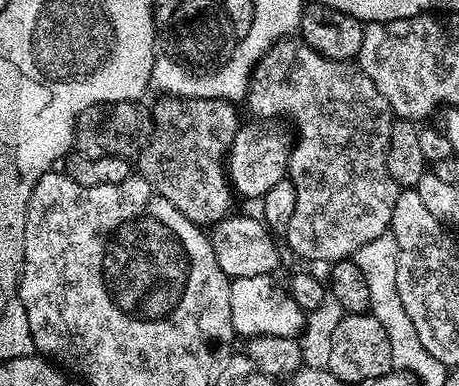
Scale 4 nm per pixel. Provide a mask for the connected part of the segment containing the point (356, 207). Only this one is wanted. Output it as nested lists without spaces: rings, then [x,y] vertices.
[[[291,35],[287,37],[285,41],[277,41],[276,44],[274,44],[270,49],[267,49],[265,52],[263,52],[262,57],[256,63],[256,67],[250,76],[250,86],[244,95],[244,101],[246,101],[247,107],[250,108],[251,115],[254,116],[251,118],[274,119],[270,117],[287,117],[287,119],[290,120],[296,128],[298,128],[298,141],[296,137],[296,140],[293,142],[290,151],[290,163],[288,166],[288,180],[296,187],[296,207],[292,211],[290,225],[284,234],[284,240],[290,244],[290,249],[295,253],[296,256],[303,257],[303,259],[306,261],[326,261],[325,263],[345,261],[347,259],[353,258],[354,252],[356,252],[356,250],[360,247],[364,247],[364,243],[372,243],[372,239],[380,239],[380,235],[387,233],[390,228],[390,224],[392,223],[392,210],[396,207],[396,199],[398,198],[400,192],[400,186],[398,186],[398,184],[396,184],[396,182],[392,179],[392,175],[388,171],[388,163],[386,162],[388,155],[390,154],[390,136],[392,135],[392,127],[394,126],[396,118],[394,116],[394,112],[392,111],[392,107],[388,103],[388,99],[384,99],[384,95],[380,95],[380,91],[376,91],[376,83],[372,83],[372,79],[368,79],[368,75],[364,75],[364,71],[358,68],[354,61],[337,61],[336,59],[328,59],[324,55],[320,55],[320,51],[312,51],[312,47],[308,47],[308,43],[306,41],[299,39],[297,36]]]

